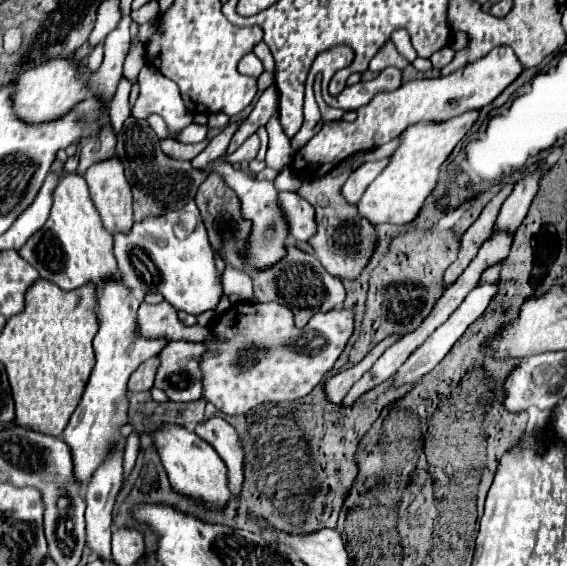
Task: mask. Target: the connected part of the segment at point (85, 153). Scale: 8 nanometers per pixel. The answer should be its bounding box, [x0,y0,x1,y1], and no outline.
[78,123,116,175]

